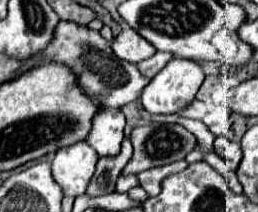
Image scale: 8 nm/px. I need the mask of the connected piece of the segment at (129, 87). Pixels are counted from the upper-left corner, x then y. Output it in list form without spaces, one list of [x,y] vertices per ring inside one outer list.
[[[60,20],[52,40],[36,56],[42,58],[44,64],[56,62],[72,68],[78,86],[84,90],[86,96],[96,98],[100,102],[100,108],[122,108],[124,104],[138,100],[144,84],[148,84],[148,80],[138,72],[136,64],[114,56],[110,42],[106,42],[98,30],[90,30],[88,26],[80,26],[74,22]]]

